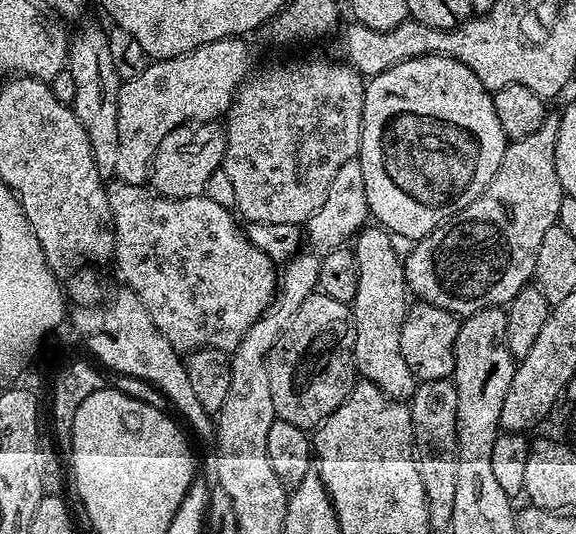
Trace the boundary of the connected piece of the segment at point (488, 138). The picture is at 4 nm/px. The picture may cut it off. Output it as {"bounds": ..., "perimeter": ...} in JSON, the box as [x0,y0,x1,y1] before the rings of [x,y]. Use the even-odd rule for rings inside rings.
{"bounds":[359,56,507,242],"perimeter":[[[420,56],[407,62],[399,62],[399,66],[391,66],[391,70],[383,70],[383,74],[372,77],[365,86],[365,101],[363,102],[363,126],[361,127],[361,151],[359,159],[363,166],[363,178],[367,181],[367,206],[369,215],[380,227],[388,230],[394,237],[406,236],[409,242],[416,242],[431,234],[445,221],[451,219],[457,212],[462,212],[495,178],[495,170],[499,170],[499,162],[503,162],[507,137],[503,126],[499,126],[499,118],[495,115],[493,97],[489,89],[475,78],[463,62],[446,56]]]}

